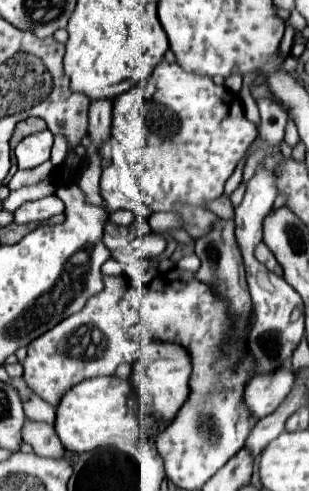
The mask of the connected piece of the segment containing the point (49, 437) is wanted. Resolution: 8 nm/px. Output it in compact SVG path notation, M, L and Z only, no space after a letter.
M26 418L22 426L22 438L28 442L38 456L50 456L50 458L62 458L64 448L54 432L52 424L46 422L36 422Z

